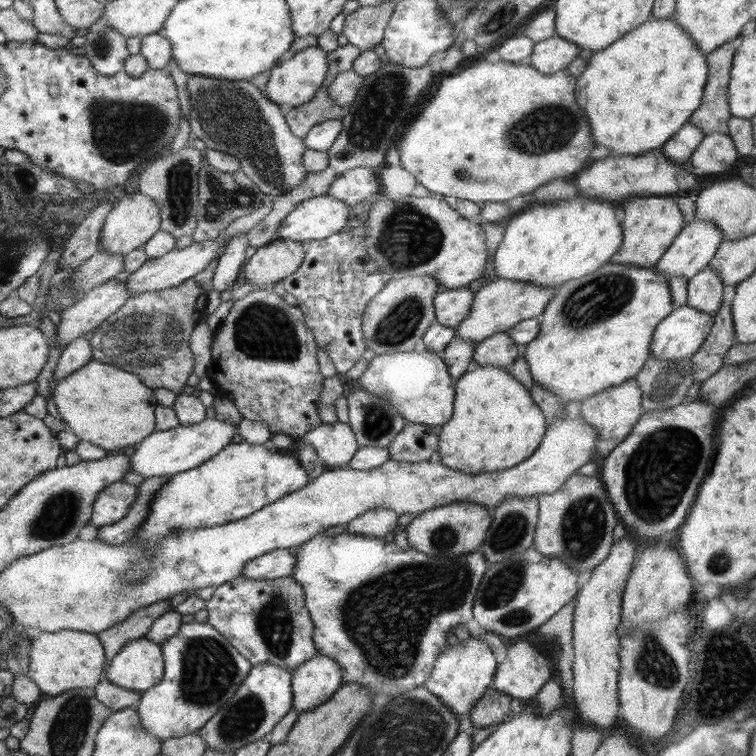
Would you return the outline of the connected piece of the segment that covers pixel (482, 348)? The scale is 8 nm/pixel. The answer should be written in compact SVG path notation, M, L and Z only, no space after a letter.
M502 331L477 343L473 359L479 366L509 369L520 354L517 344L509 337L507 331Z

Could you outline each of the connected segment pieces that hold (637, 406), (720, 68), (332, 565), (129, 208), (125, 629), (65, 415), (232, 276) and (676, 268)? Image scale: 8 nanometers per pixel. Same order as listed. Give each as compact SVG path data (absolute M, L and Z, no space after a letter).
M635 378L627 380L618 386L611 386L606 390L600 391L594 396L588 396L578 405L582 418L593 428L599 436L599 440L610 440L612 438L616 444L624 440L632 427L643 415L642 406L643 392L640 390Z
M728 41L706 55L708 81L704 87L702 104L692 113L689 122L704 135L728 133L729 109L728 86L734 62L737 41Z
M343 532L339 536L327 536L324 533L313 537L310 541L302 544L296 548L296 566L294 566L294 572L291 575L296 580L296 583L300 584L300 587L304 589L306 596L306 609L310 613L310 619L312 619L314 625L313 641L316 645L317 654L323 654L332 660L335 660L342 669L342 683L358 683L362 687L368 687L368 689L375 692L372 703L375 708L385 705L391 700L391 697L404 694L409 690L416 689L418 687L424 687L430 673L432 673L432 667L438 658L438 655L449 647L446 641L446 634L453 631L459 624L466 624L473 619L473 606L478 590L484 574L489 568L488 561L484 559L484 555L480 550L476 550L468 555L456 556L452 559L430 557L424 553L417 552L416 550L407 548L402 550L394 544L394 542L386 542L384 538L370 537L363 535L354 535L348 532Z
M134 192L117 198L114 208L110 210L101 228L100 238L103 248L112 254L128 254L137 248L143 247L159 230L161 225L160 207L154 199Z
M160 600L136 610L126 620L96 634L105 648L105 660L108 660L106 666L125 644L135 638L142 638L150 630L152 623L168 610L170 610L170 600Z
M94 358L58 381L51 395L54 413L66 422L69 430L106 451L137 445L155 430L155 410L159 404L153 390L144 386L139 376Z
M239 234L232 237L218 256L218 265L213 276L213 289L219 293L232 288L234 281L238 278L238 272L242 268L242 262L249 240L246 234Z
M694 218L680 231L653 269L666 279L679 276L688 280L709 265L723 240L722 231L711 220Z

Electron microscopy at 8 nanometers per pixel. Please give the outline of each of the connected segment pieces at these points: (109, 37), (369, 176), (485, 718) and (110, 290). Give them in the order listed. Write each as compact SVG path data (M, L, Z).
M103 15L88 29L86 43L80 52L94 70L102 76L114 76L125 71L125 61L131 55L125 36L110 28Z
M366 167L339 174L330 184L327 196L342 200L353 208L358 203L381 192L376 171Z
M486 688L484 696L471 708L469 718L475 728L492 726L504 722L510 717L511 697L498 693L495 689Z
M115 278L108 279L104 284L89 290L82 298L62 309L60 324L57 325L56 341L64 347L68 347L72 341L80 339L82 334L94 330L104 322L111 314L114 314L132 296L125 282L118 282Z

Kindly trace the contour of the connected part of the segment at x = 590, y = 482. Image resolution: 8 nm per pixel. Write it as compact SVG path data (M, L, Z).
M570 475L556 492L538 496L539 515L533 546L546 557L553 557L574 573L592 573L610 555L614 526L621 521L603 482L598 476Z

